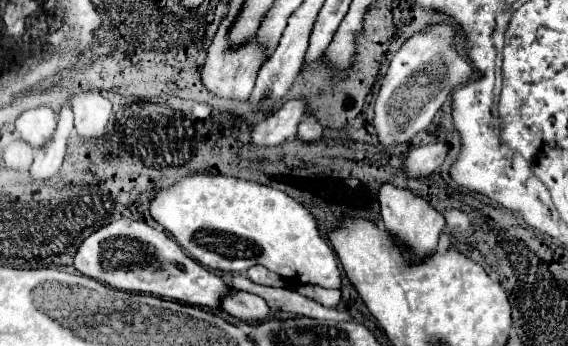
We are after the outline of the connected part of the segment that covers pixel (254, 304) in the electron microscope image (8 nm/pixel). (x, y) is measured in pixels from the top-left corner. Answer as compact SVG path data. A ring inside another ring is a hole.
M236 291L232 297L226 297L222 301L222 309L244 323L266 321L272 315L270 307L258 295L250 295L242 291Z

